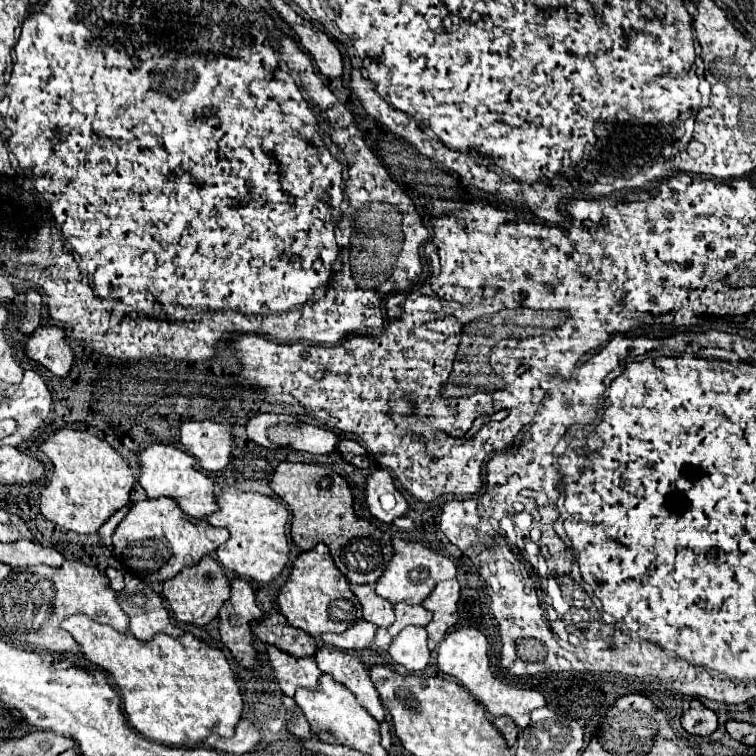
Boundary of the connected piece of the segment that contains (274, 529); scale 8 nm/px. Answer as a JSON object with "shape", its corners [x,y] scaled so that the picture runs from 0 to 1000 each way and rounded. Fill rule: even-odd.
{"shape":[[[296,646],[288,656],[288,667],[291,677],[272,685],[280,696],[296,696],[304,701],[304,714],[286,728],[288,743],[325,767],[362,767],[373,757],[384,735],[384,722],[378,712],[381,675],[376,672],[376,667],[339,651],[317,651],[310,646]]]}

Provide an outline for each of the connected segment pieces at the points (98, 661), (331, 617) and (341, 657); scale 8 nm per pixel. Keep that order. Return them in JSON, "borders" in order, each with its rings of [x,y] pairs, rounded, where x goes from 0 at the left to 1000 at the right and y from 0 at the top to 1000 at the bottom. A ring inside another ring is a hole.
{"borders":[[[[108,812],[85,820],[82,831],[90,833],[101,849],[108,852],[108,865],[122,878],[148,892],[151,902],[159,907],[169,955],[188,974],[220,987],[259,987],[262,981],[270,981],[278,971],[291,971],[296,976],[304,976],[304,971],[310,971],[320,950],[320,918],[312,905],[312,894],[291,857],[278,854],[251,836],[241,841],[206,839],[201,849],[185,849],[172,836],[153,836],[148,828],[130,825]]],[[[426,717],[392,738],[381,770],[368,786],[368,804],[381,817],[384,828],[399,831],[410,841],[421,841],[429,836],[447,839],[468,828],[468,823],[479,820],[479,804],[474,802],[474,794],[468,791],[458,762],[442,749],[437,728]]],[[[421,854],[415,873],[429,892],[437,892],[442,894],[442,899],[455,905],[471,921],[476,934],[481,934],[500,955],[508,952],[508,934],[503,929],[503,921],[489,899],[487,886],[471,868],[442,860],[437,854]]]]}

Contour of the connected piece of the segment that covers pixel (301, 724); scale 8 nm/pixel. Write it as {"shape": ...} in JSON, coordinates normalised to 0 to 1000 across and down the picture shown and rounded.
{"shape":[[[394,942],[394,947],[392,947],[392,958],[384,960],[384,971],[397,974],[397,976],[407,976],[407,974],[410,974],[410,958],[407,958],[407,952],[402,950],[399,942]]]}

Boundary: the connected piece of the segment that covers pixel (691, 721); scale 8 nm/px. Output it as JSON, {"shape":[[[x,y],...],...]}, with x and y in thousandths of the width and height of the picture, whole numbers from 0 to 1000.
{"shape":[[[915,926],[910,942],[902,947],[902,960],[918,974],[937,974],[950,963],[950,947],[926,926]]]}

